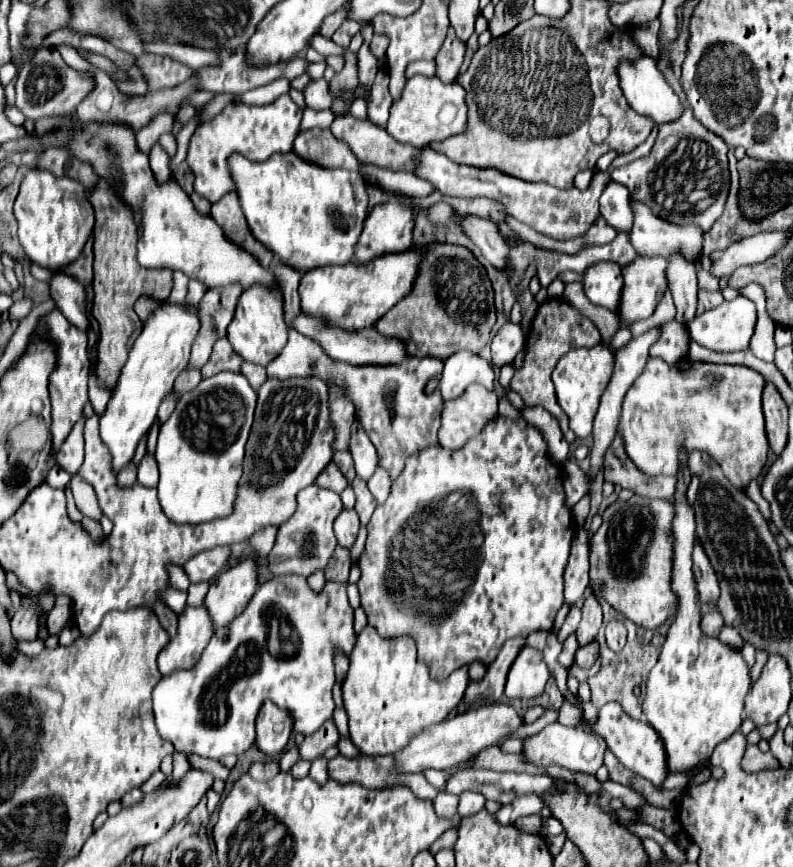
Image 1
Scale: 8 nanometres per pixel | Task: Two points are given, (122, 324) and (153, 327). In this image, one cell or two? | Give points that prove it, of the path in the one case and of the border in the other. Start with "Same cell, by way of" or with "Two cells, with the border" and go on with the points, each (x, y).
Two cells, with the border (111, 391), (114, 391), (115, 383), (118, 383), (120, 372), (126, 365), (128, 354), (134, 345), (135, 339), (138, 338), (143, 330), (143, 321)

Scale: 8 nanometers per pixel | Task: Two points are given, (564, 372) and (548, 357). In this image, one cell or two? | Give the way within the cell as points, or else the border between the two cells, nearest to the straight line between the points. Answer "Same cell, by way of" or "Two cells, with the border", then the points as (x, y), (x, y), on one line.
Two cells, with the border (565, 412), (560, 408), (556, 400), (554, 383), (551, 379), (554, 368), (562, 359), (562, 356), (570, 353), (570, 350), (594, 346)

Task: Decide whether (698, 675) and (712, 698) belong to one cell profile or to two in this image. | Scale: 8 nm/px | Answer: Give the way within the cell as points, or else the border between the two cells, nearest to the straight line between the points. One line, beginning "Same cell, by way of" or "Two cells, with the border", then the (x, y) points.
Same cell, by way of (706, 686)

